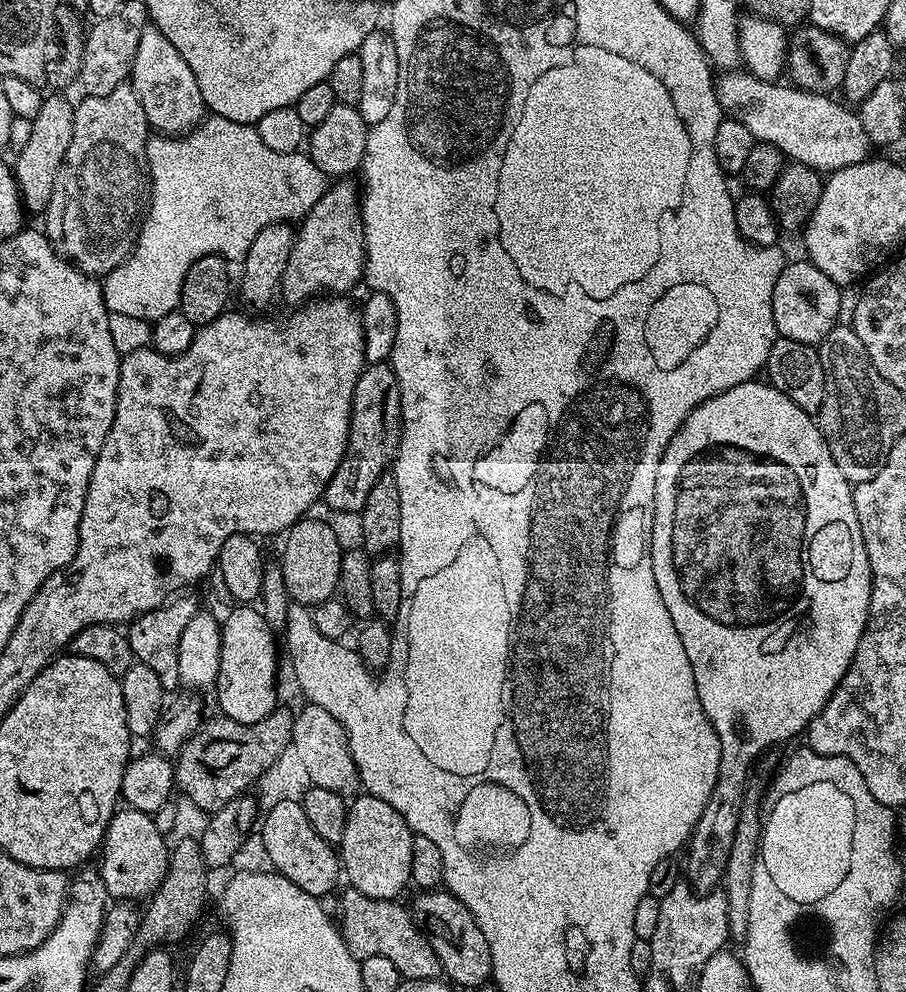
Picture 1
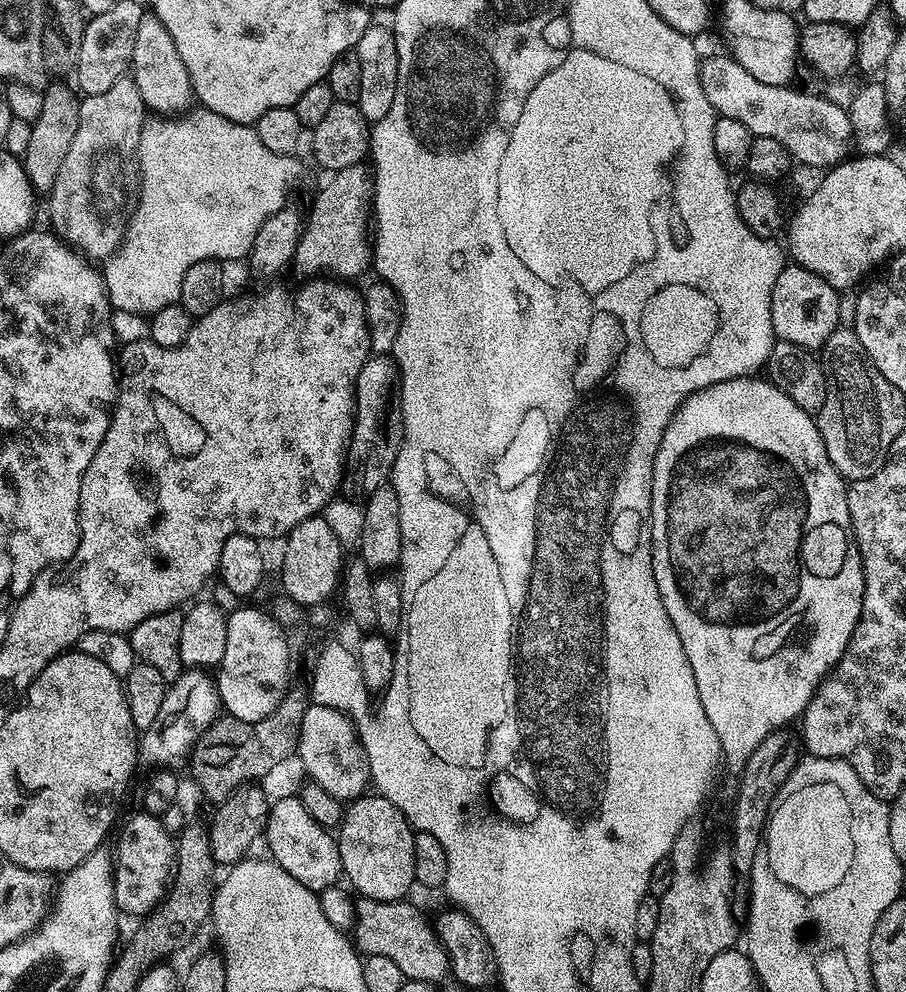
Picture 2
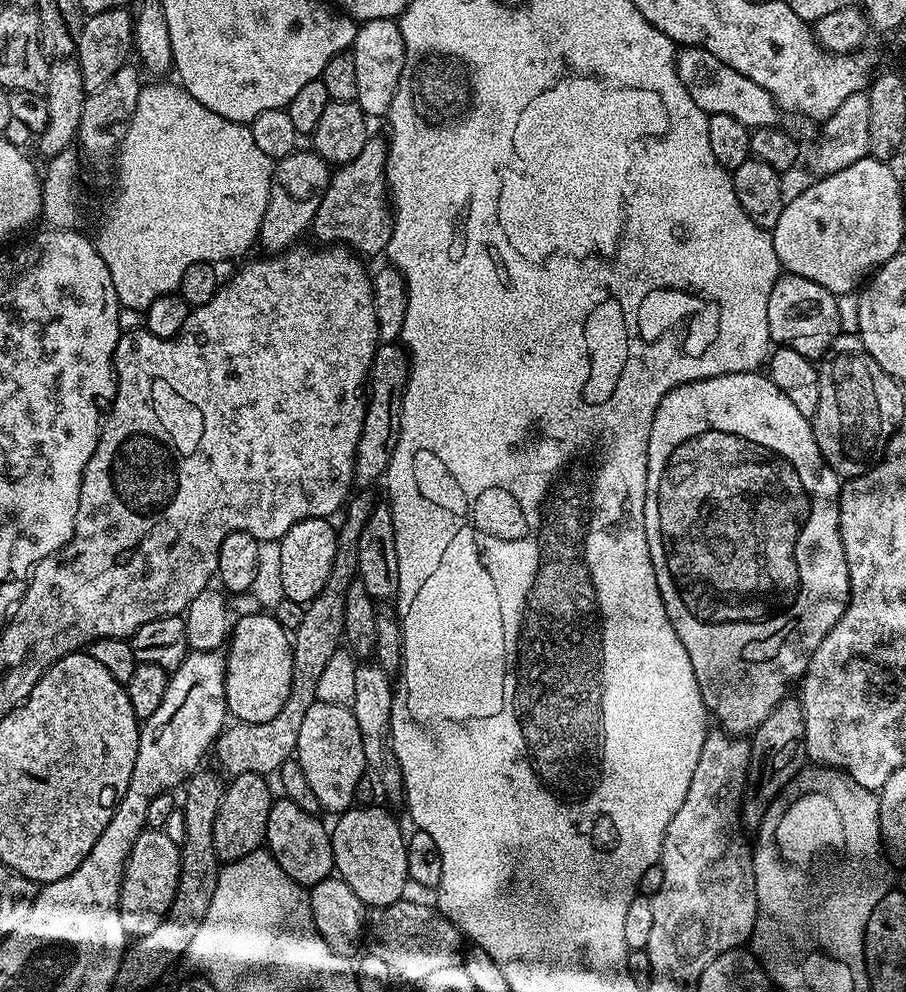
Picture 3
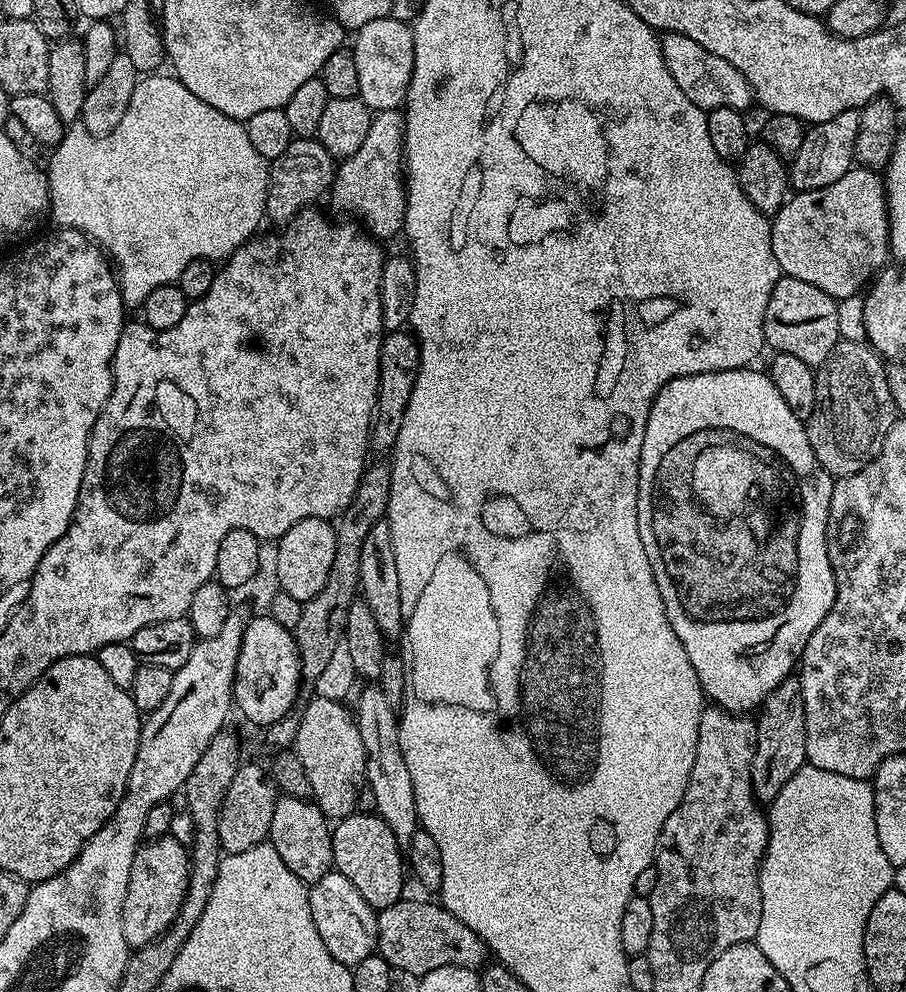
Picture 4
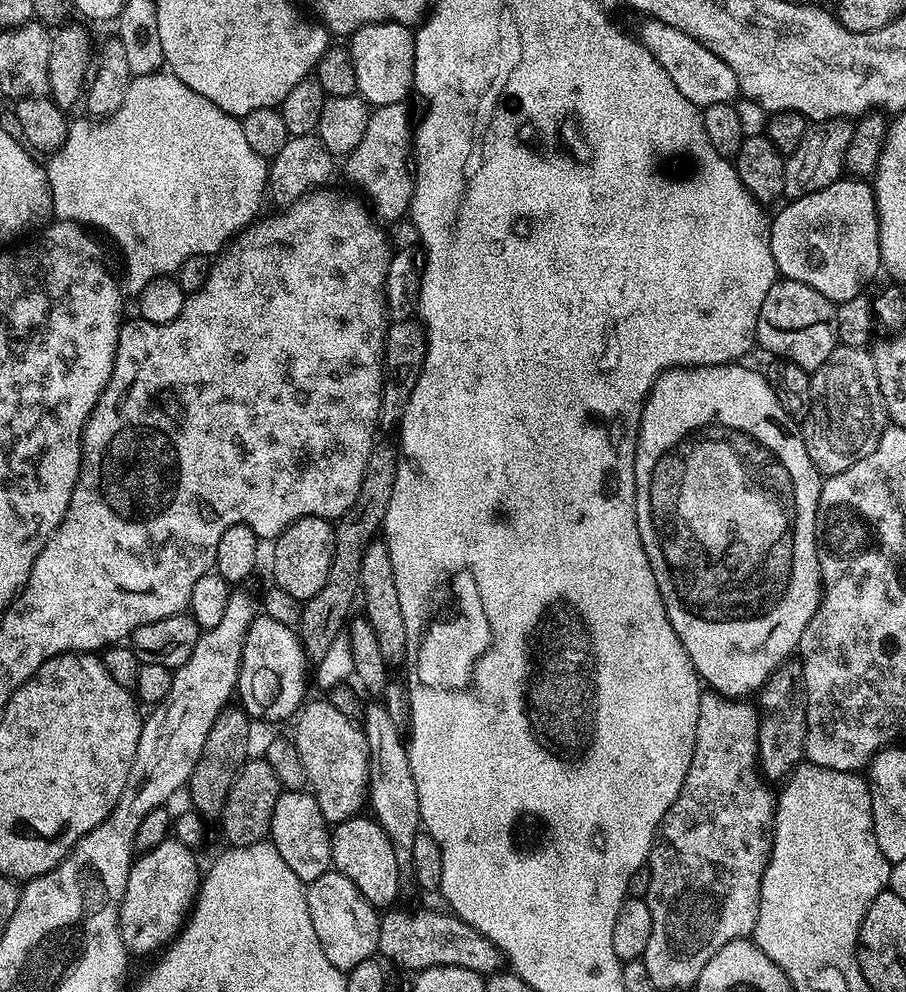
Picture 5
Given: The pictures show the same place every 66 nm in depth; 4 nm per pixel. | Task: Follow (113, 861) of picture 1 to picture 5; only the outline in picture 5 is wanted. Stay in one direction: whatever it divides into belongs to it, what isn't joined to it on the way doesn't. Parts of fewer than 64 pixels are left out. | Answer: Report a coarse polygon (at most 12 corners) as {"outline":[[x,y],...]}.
{"outline":[[166,838],[133,863],[120,903],[129,953],[180,934],[202,885],[197,853]]}

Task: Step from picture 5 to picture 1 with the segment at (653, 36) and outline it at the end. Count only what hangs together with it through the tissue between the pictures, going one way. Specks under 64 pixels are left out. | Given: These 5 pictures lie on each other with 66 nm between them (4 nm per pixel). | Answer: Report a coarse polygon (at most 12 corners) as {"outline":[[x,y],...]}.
{"outline":[[728,70],[714,84],[759,143],[831,174],[869,159],[853,109]]}

